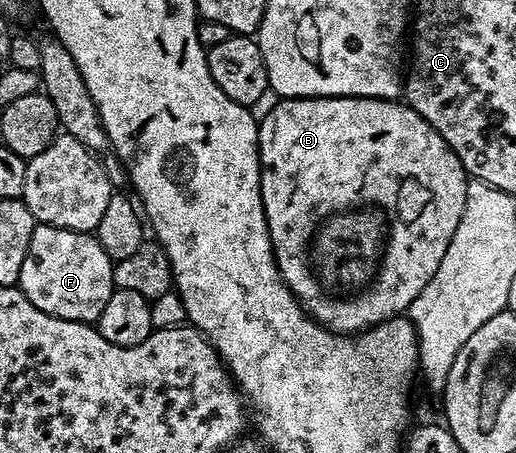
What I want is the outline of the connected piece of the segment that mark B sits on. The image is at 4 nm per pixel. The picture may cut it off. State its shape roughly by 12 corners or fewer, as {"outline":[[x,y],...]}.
{"outline":[[280,99],[260,190],[325,329],[407,314],[470,178],[406,103]]}

